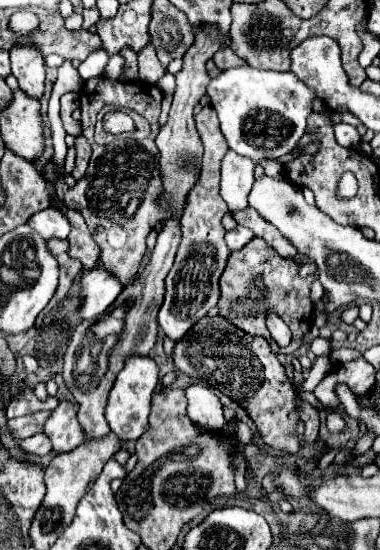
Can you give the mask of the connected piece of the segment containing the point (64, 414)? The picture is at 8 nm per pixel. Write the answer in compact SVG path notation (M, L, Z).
M72 402L58 404L58 408L52 412L48 422L44 424L44 434L52 440L52 448L56 452L68 452L86 440L76 420L76 410Z

